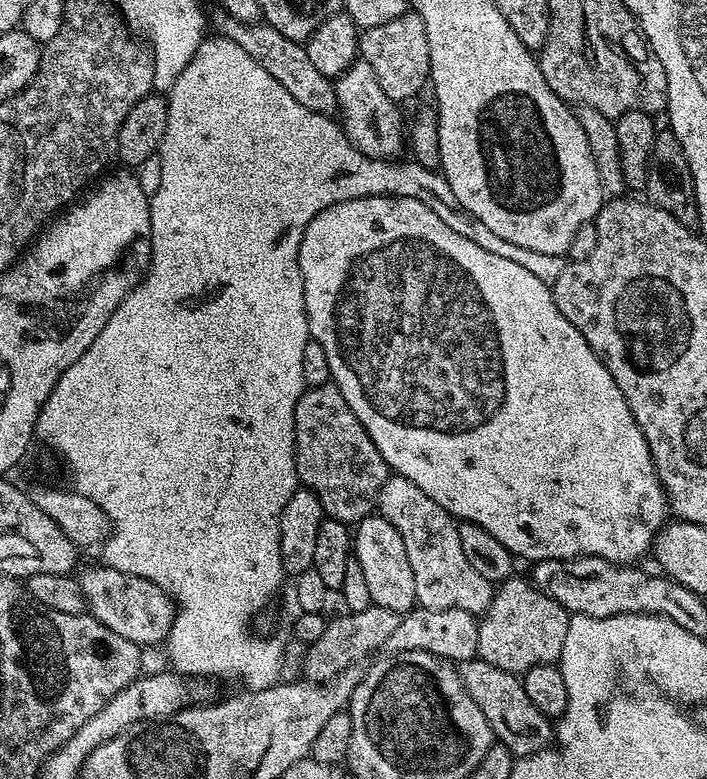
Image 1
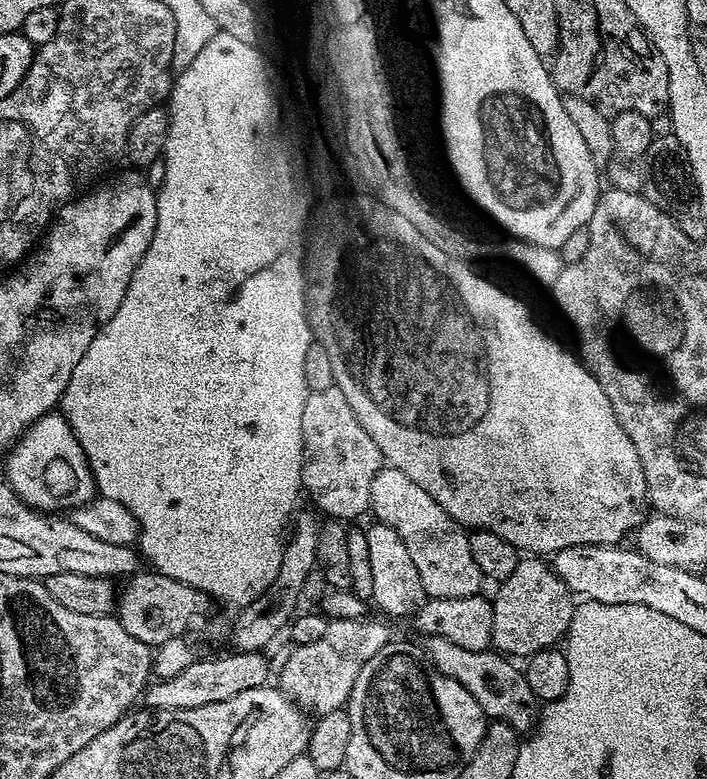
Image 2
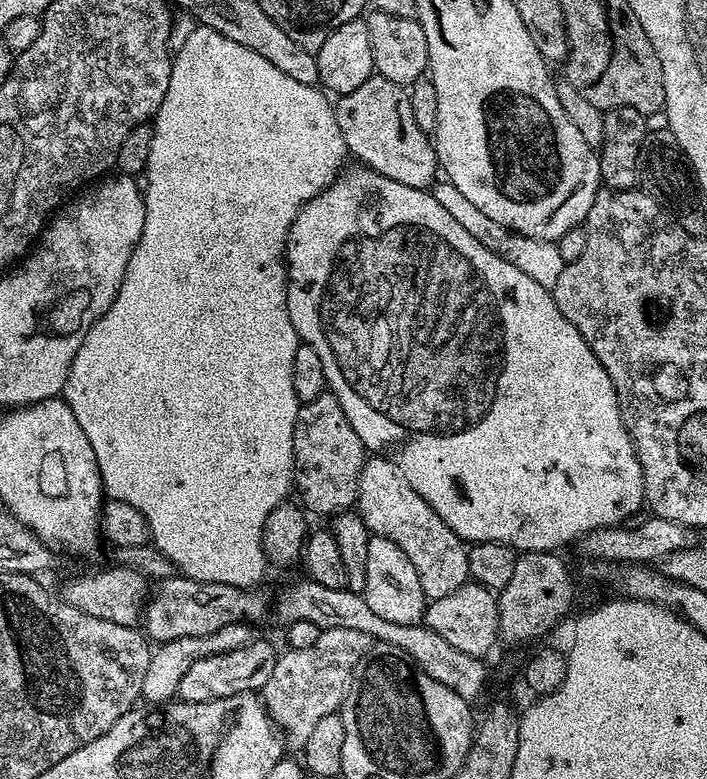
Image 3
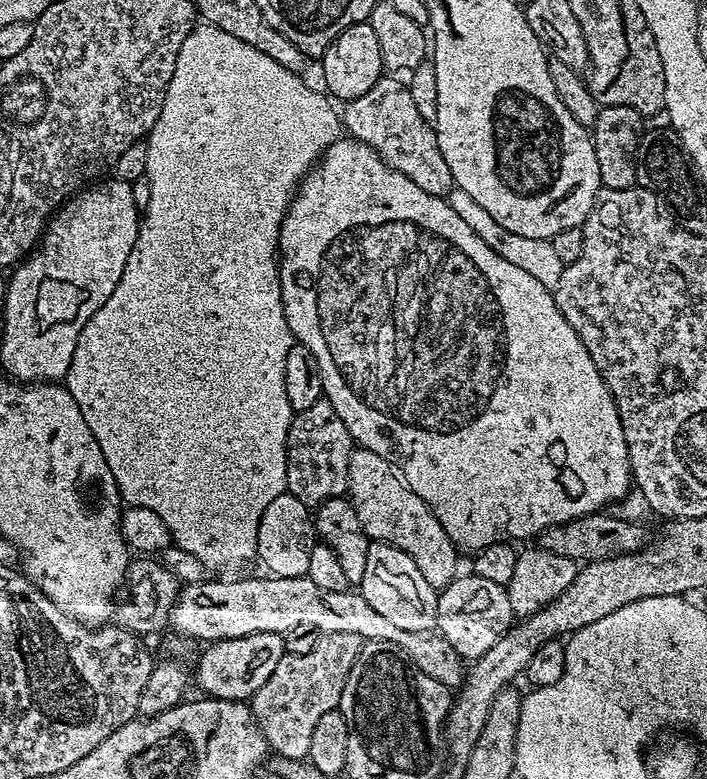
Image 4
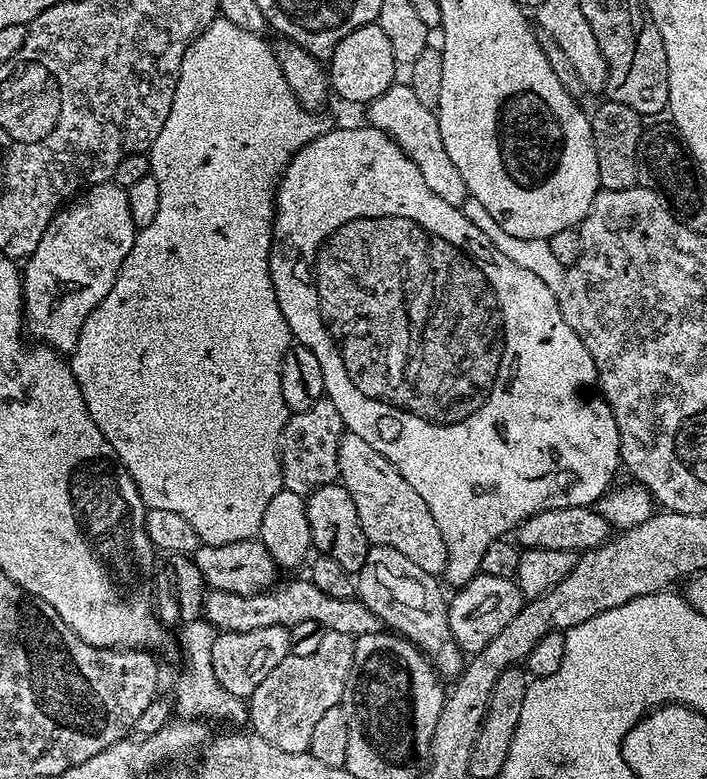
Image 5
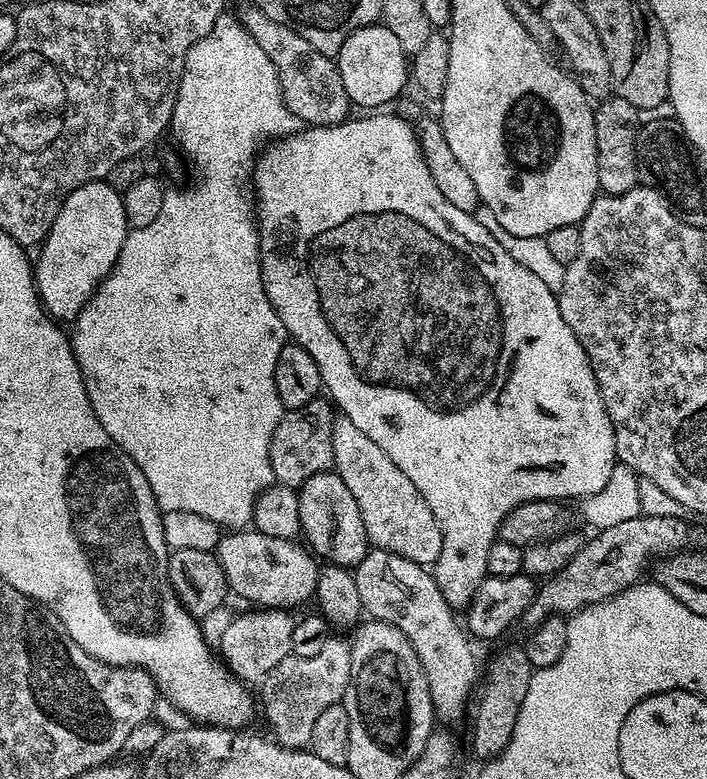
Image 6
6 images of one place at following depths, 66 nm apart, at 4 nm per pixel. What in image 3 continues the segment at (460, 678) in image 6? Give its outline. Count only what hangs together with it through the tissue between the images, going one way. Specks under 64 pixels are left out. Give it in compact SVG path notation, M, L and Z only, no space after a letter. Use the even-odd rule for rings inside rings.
M369 535L366 550L366 586L362 593L364 601L378 614L378 618L386 618L386 622L399 624L418 624L423 621L426 597L422 590L422 582L418 582L418 570L390 542L390 538Z

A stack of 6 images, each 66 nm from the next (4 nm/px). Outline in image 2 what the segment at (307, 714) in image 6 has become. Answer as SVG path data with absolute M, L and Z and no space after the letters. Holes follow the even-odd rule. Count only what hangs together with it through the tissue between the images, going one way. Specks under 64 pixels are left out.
M329 620L326 634L318 638L318 642L310 642L306 646L295 645L288 656L288 661L280 668L278 687L301 712L313 717L330 714L330 710L338 710L347 705L350 694L354 690L354 678L358 678L358 670L374 658L382 648L389 647L392 632L383 624L385 621L371 620Z

